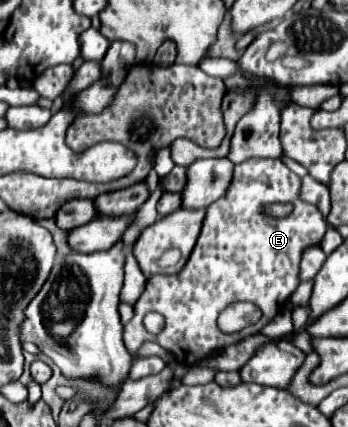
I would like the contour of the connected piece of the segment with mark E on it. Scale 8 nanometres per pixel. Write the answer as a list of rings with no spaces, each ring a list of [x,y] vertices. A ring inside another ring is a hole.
[[[247,158],[235,164],[229,190],[205,212],[199,240],[185,268],[173,276],[147,280],[145,292],[135,304],[135,316],[125,324],[123,338],[129,352],[135,354],[145,342],[157,342],[173,352],[179,362],[195,366],[219,348],[231,346],[271,322],[299,286],[297,274],[303,252],[319,246],[327,230],[321,212],[299,200],[299,186],[301,178],[277,158]],[[281,202],[293,202],[289,216],[273,218],[265,214],[267,206]],[[239,300],[253,302],[263,316],[249,328],[225,334],[217,326],[217,316],[227,304]],[[149,312],[159,312],[165,318],[165,328],[159,334],[151,334],[143,326],[143,316]]]

